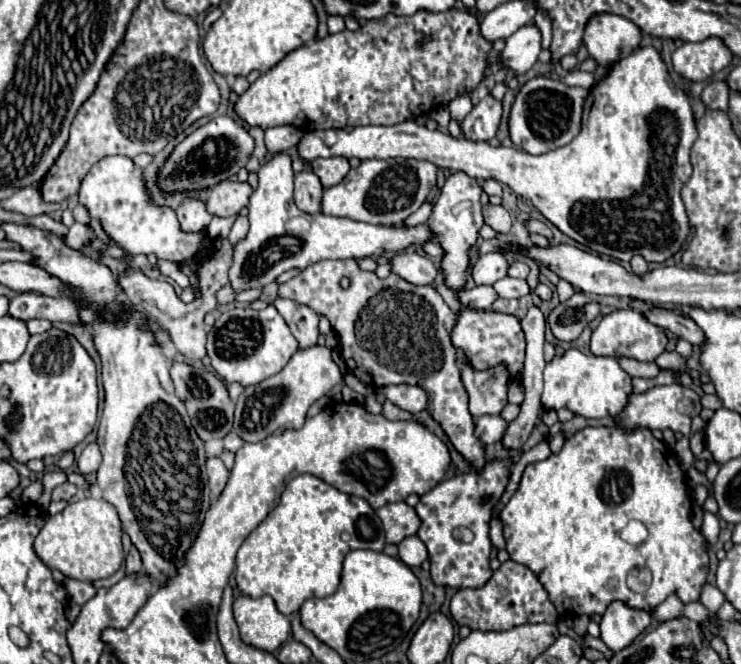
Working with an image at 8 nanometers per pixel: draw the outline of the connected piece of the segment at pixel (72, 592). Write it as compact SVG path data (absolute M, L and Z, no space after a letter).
M66 578L64 580L64 588L70 596L72 602L76 604L86 604L92 596L96 596L96 588L90 582L82 582L82 580L74 580L74 578Z

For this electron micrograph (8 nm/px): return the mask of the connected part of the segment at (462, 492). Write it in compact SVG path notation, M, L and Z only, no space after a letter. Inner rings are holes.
M508 458L488 460L480 470L472 470L466 474L458 474L450 480L444 480L424 496L416 504L416 514L422 520L418 530L418 538L428 548L428 560L432 564L430 576L436 586L450 588L480 588L488 576L492 576L490 568L490 522L494 518L494 506L498 506L508 480L510 480L512 462ZM456 528L468 528L474 534L472 542L462 542L454 538Z

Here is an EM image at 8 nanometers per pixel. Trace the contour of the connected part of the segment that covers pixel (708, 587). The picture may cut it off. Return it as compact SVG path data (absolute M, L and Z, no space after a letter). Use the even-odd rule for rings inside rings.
M704 584L704 588L702 588L702 594L700 594L700 602L710 610L710 612L718 612L718 608L722 606L722 602L724 602L724 596L722 596L722 592L716 588L716 586L712 586L712 584Z

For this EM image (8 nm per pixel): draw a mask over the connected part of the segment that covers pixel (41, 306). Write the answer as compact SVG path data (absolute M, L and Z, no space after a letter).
M34 292L18 294L10 300L8 316L28 322L32 318L46 318L50 322L72 322L80 324L78 320L78 304L72 298L50 298Z

